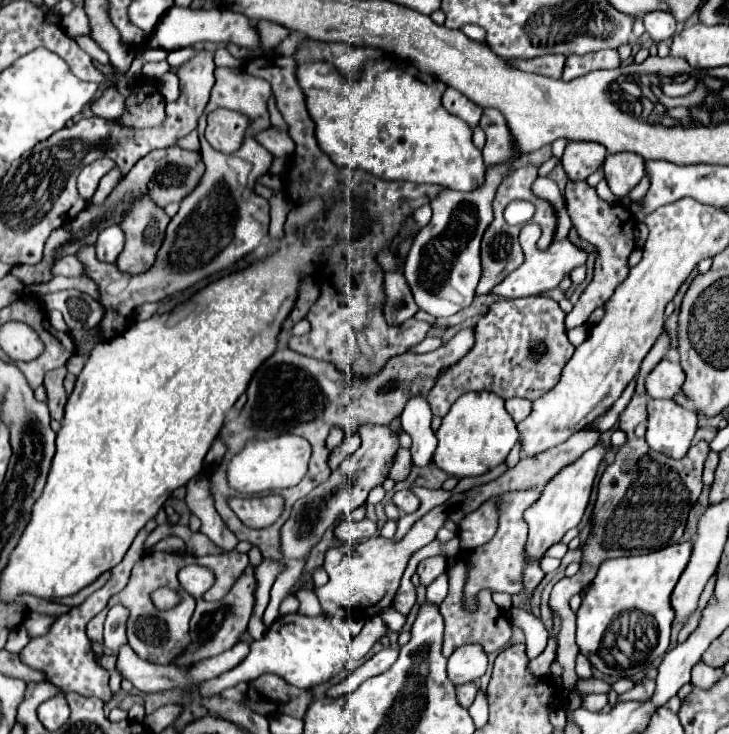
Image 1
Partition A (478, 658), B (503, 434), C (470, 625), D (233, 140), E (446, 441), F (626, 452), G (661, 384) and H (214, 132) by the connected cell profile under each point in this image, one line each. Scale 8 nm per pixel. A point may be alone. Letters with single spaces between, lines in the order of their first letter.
A
B E
C
D H
F
G

